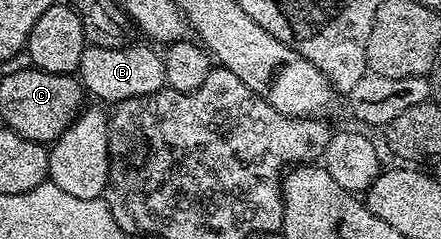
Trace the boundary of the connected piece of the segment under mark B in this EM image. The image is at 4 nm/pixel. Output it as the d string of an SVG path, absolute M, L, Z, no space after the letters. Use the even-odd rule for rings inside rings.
M131 44L124 48L100 48L87 45L85 52L80 56L80 64L76 71L85 93L95 94L96 97L110 102L109 104L117 104L129 98L154 94L157 90L163 89L166 86L166 77L162 54L154 51L157 49L153 45L138 45Z

